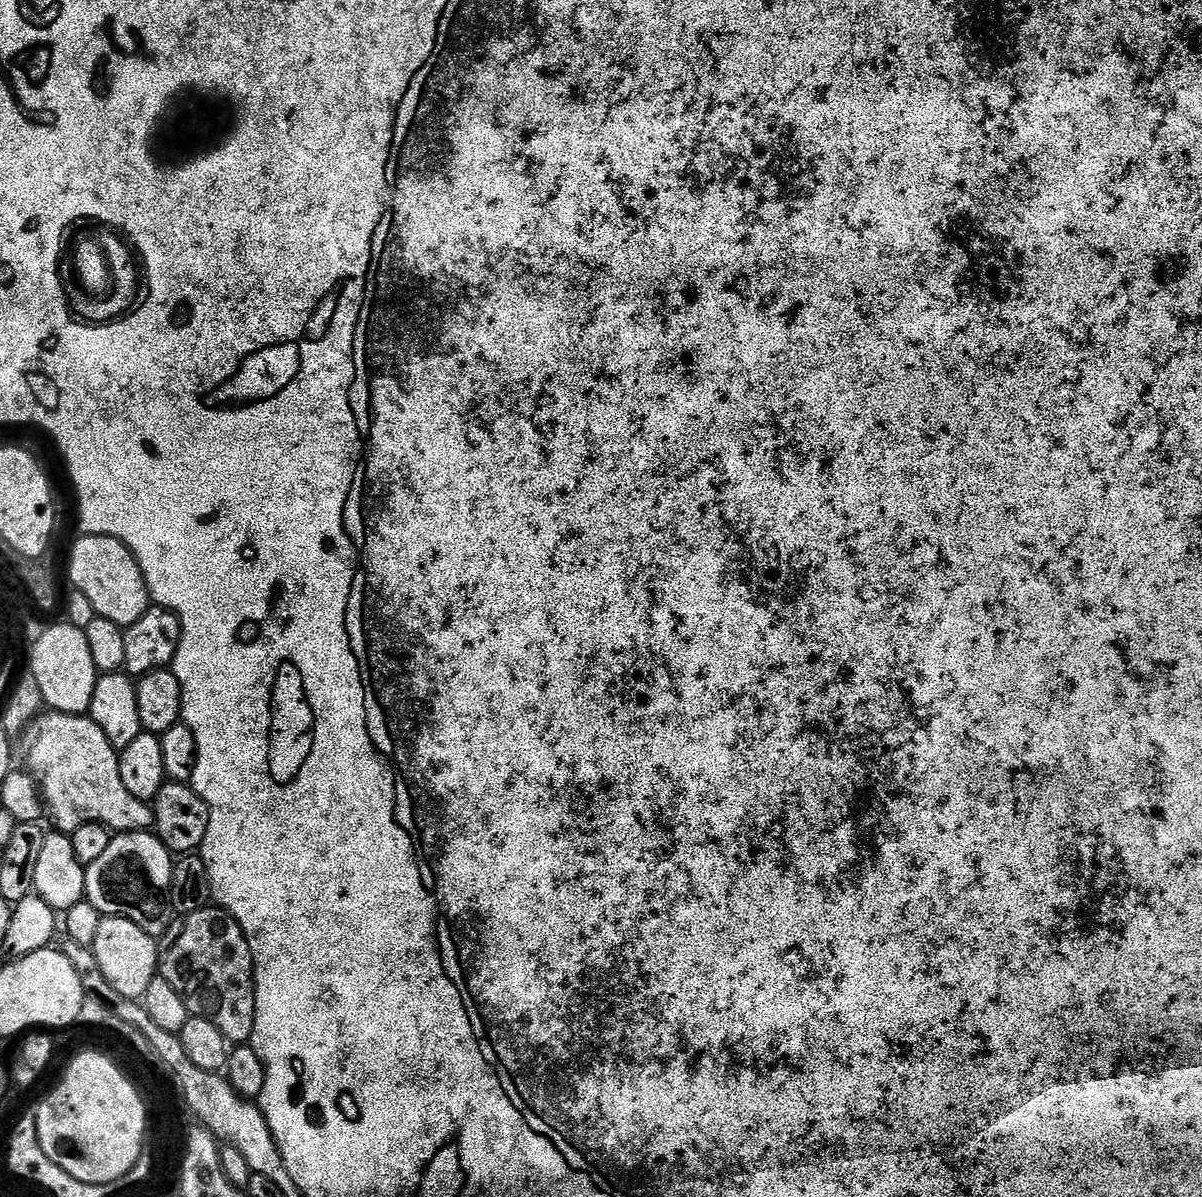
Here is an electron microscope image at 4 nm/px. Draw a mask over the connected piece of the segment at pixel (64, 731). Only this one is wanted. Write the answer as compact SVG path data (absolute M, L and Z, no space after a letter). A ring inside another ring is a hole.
M49 711L41 715L30 728L31 735L36 737L28 748L27 771L36 781L40 795L44 801L47 815L59 831L70 834L87 824L102 824L113 833L121 832L147 832L154 824L154 808L147 800L134 798L130 790L122 783L122 770L120 769L120 752L98 730L98 726L87 715L71 716L65 712Z

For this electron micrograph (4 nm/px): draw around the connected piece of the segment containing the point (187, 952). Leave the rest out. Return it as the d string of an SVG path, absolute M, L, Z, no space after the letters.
M219 906L203 908L183 917L179 923L174 922L169 926L158 947L160 949L159 975L164 976L166 982L170 982L174 990L178 990L178 994L182 994L182 1002L186 1002L189 1016L206 1018L206 1022L214 1022L214 1026L218 1026L218 1030L222 1030L222 1034L228 1039L229 1045L247 1045L254 1034L256 975L252 951L234 917Z

